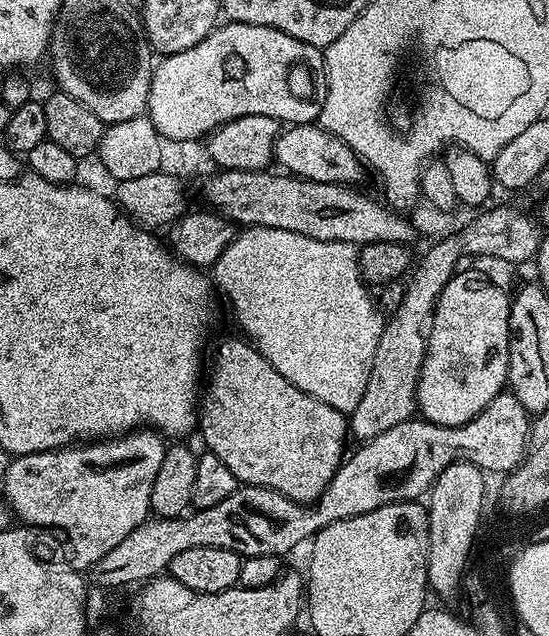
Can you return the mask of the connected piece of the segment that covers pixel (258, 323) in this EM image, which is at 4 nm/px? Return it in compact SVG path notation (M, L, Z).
M252 226L235 233L232 244L228 244L228 248L224 248L224 252L214 261L212 267L213 285L219 295L222 293L226 297L226 302L230 305L230 310L234 313L239 328L243 330L241 333L245 335L250 345L262 353L264 360L268 360L268 364L272 364L272 368L276 368L276 372L280 372L280 376L284 376L284 380L296 384L296 388L300 388L300 392L308 392L308 396L316 396L316 400L324 400L324 404L343 412L353 411L354 403L360 400L360 396L364 396L364 388L368 388L368 376L372 372L376 344L380 340L384 325L384 314L378 311L378 306L374 303L373 296L370 295L371 287L362 278L358 263L358 251L359 247L353 246L351 242L312 240L300 236L296 232L288 232L280 228Z

